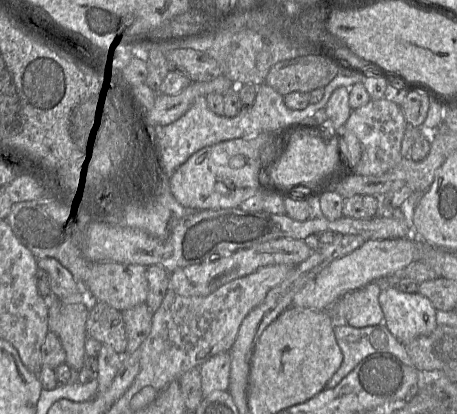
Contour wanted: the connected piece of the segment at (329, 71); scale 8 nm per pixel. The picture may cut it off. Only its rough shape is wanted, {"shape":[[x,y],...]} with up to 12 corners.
{"shape":[[310,54],[283,60],[265,82],[282,96],[324,88],[336,61]]}

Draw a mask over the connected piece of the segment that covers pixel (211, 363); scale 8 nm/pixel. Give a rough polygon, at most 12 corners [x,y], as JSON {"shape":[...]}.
{"shape":[[230,352],[210,357],[199,369],[203,397],[228,391]]}

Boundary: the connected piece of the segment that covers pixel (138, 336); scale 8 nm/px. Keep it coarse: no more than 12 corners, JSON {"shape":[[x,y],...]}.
{"shape":[[146,303],[122,311],[125,354],[148,337],[153,314]]}

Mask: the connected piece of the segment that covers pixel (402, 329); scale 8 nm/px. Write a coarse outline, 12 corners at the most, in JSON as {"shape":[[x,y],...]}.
{"shape":[[384,286],[385,324],[402,344],[431,334],[437,309],[420,294]]}

